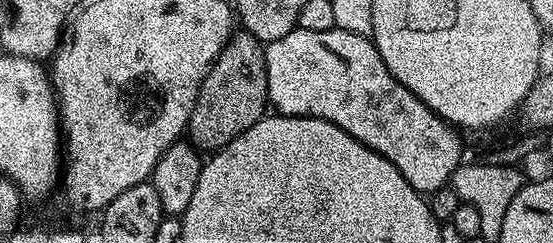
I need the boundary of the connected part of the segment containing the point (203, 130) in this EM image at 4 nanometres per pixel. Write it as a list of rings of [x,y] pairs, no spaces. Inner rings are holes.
[[[234,31],[209,67],[209,73],[203,78],[197,92],[197,101],[187,129],[188,139],[194,148],[212,154],[255,126],[255,122],[266,115],[268,104],[265,44],[255,39],[250,32]]]

